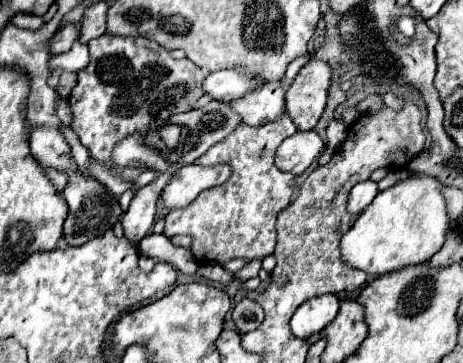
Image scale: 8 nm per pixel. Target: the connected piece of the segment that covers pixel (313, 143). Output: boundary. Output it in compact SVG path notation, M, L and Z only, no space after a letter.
M297 131L293 137L285 139L277 149L275 165L281 171L303 175L309 167L313 167L323 147L325 143L315 131Z

